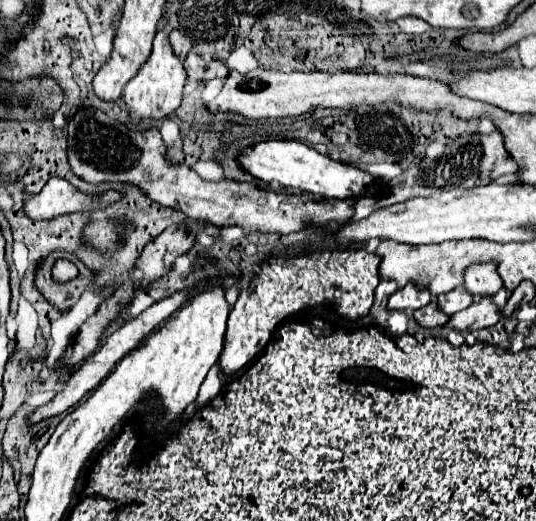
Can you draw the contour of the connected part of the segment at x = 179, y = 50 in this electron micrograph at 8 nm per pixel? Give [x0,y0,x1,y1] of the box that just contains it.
[171,30,191,60]

